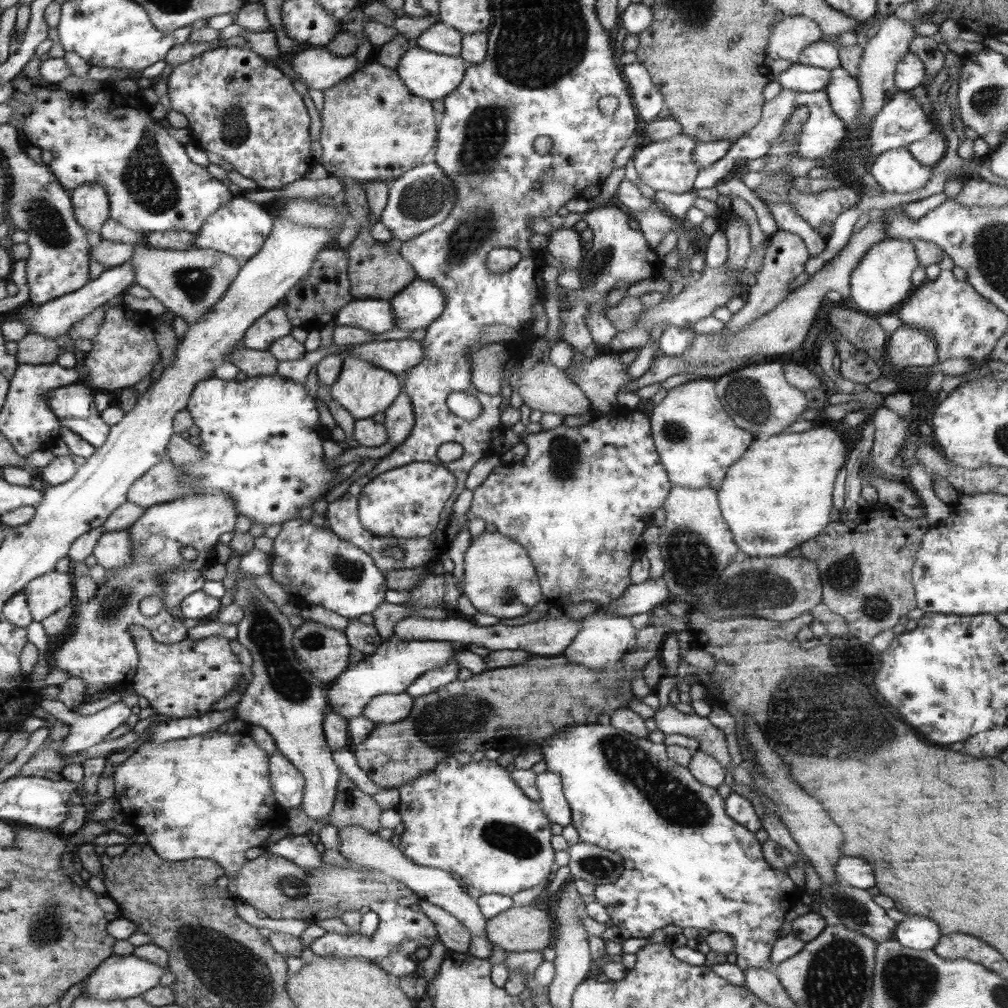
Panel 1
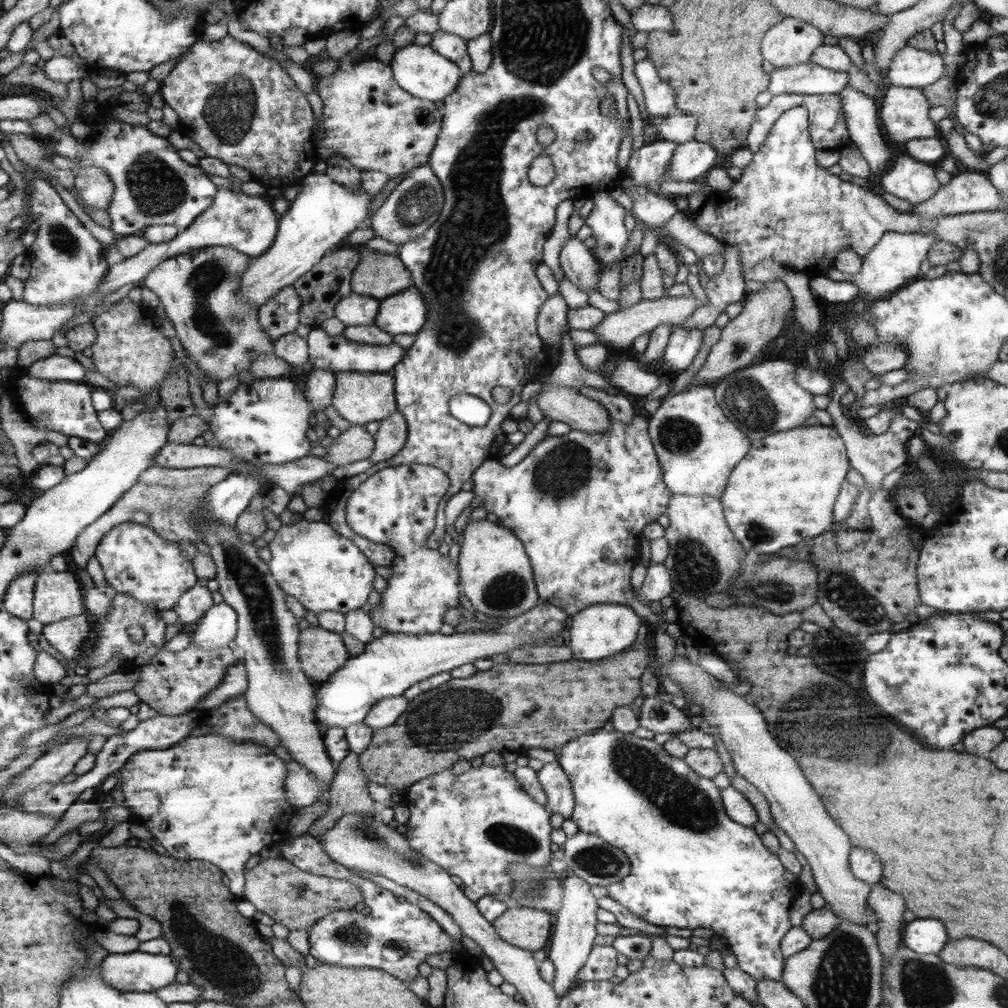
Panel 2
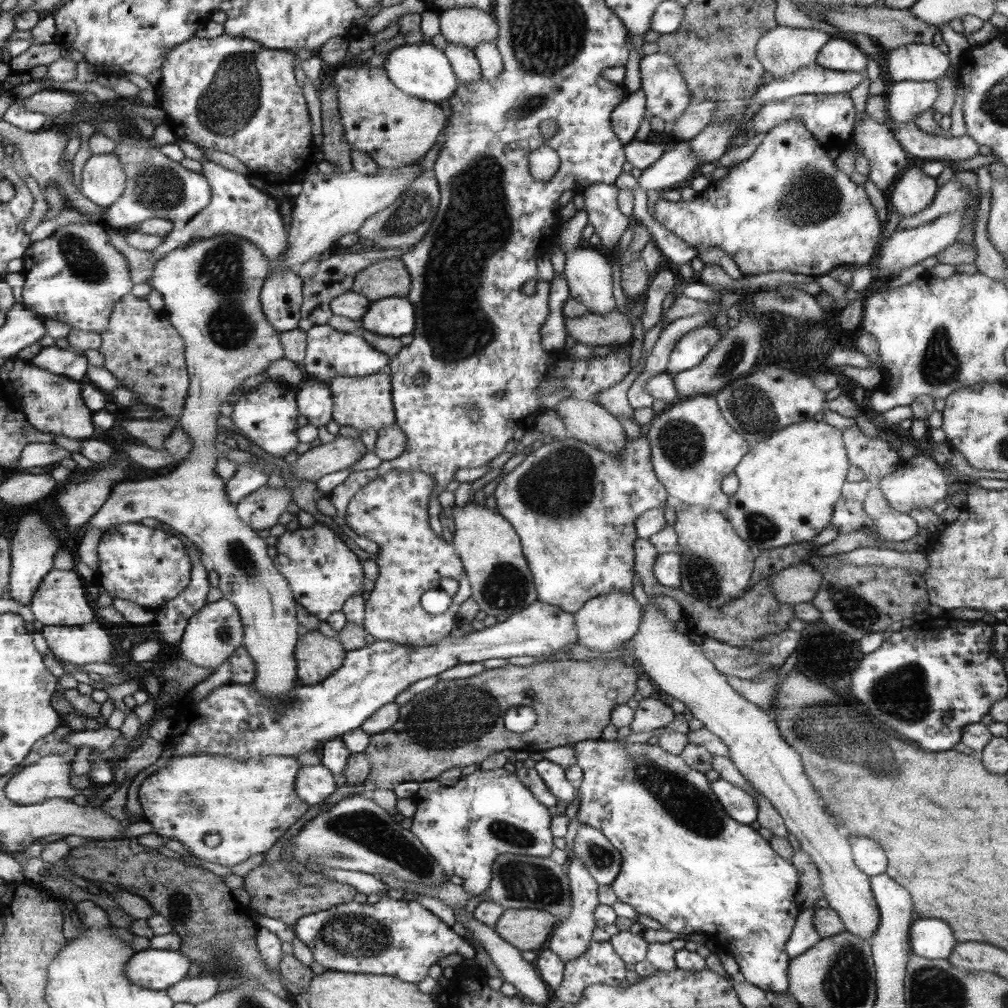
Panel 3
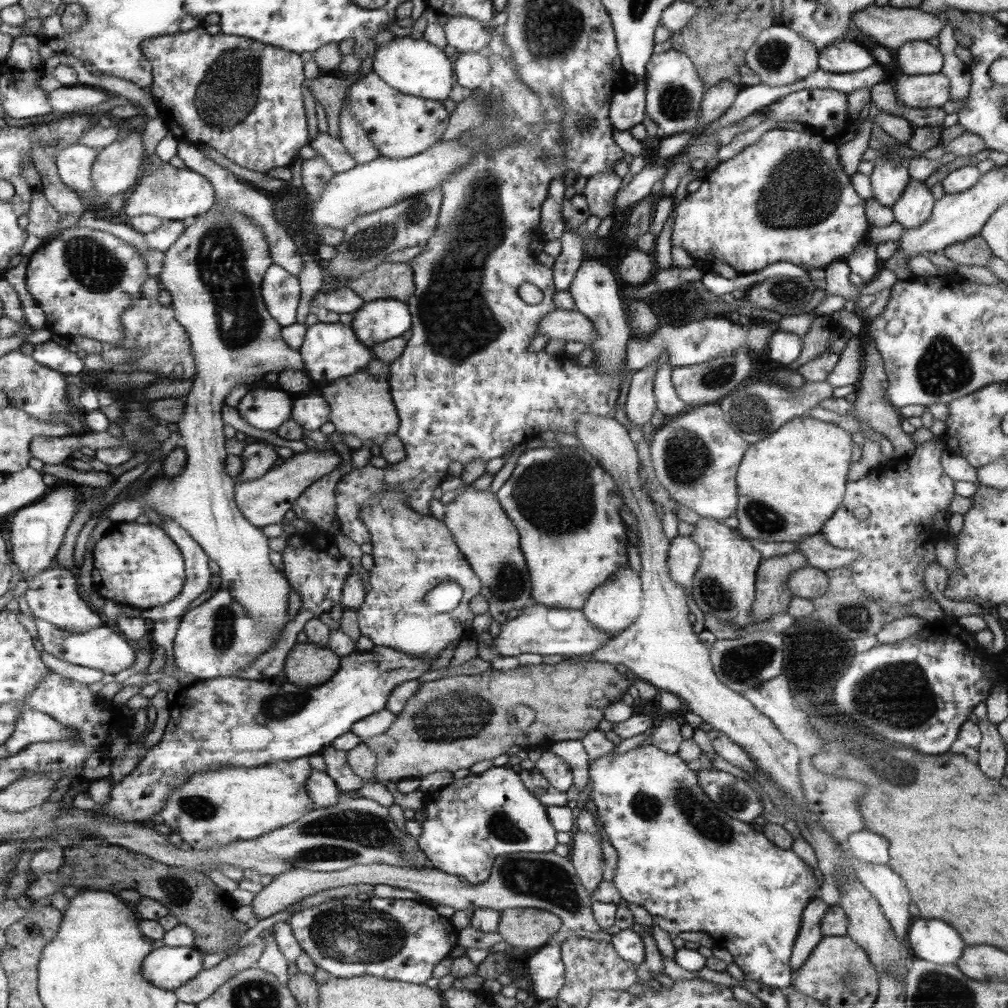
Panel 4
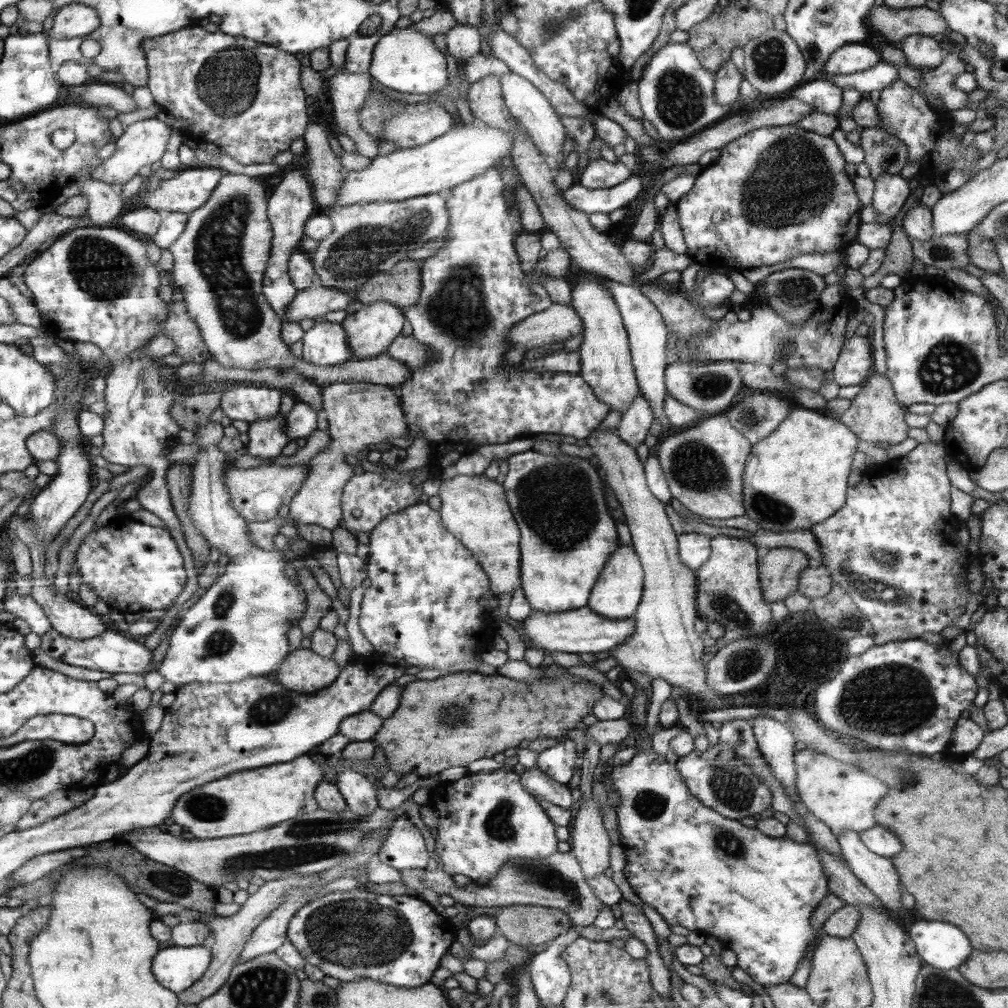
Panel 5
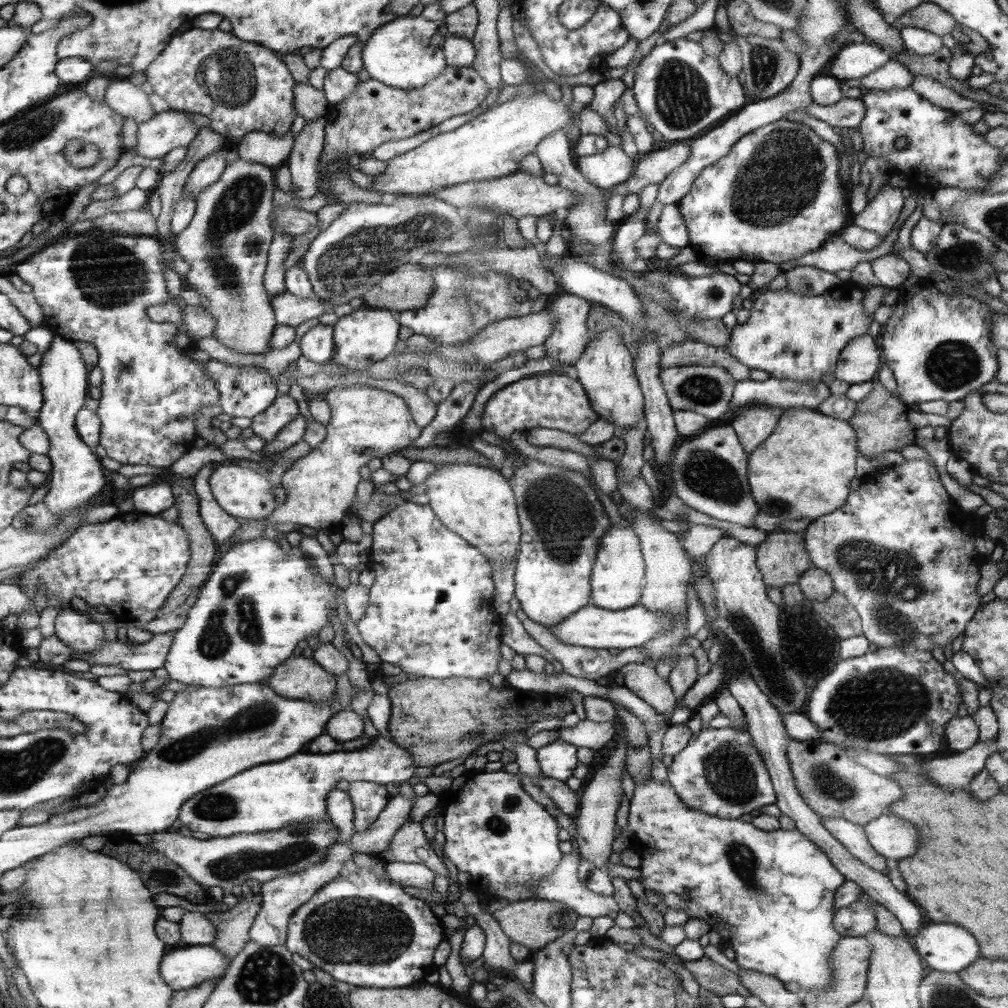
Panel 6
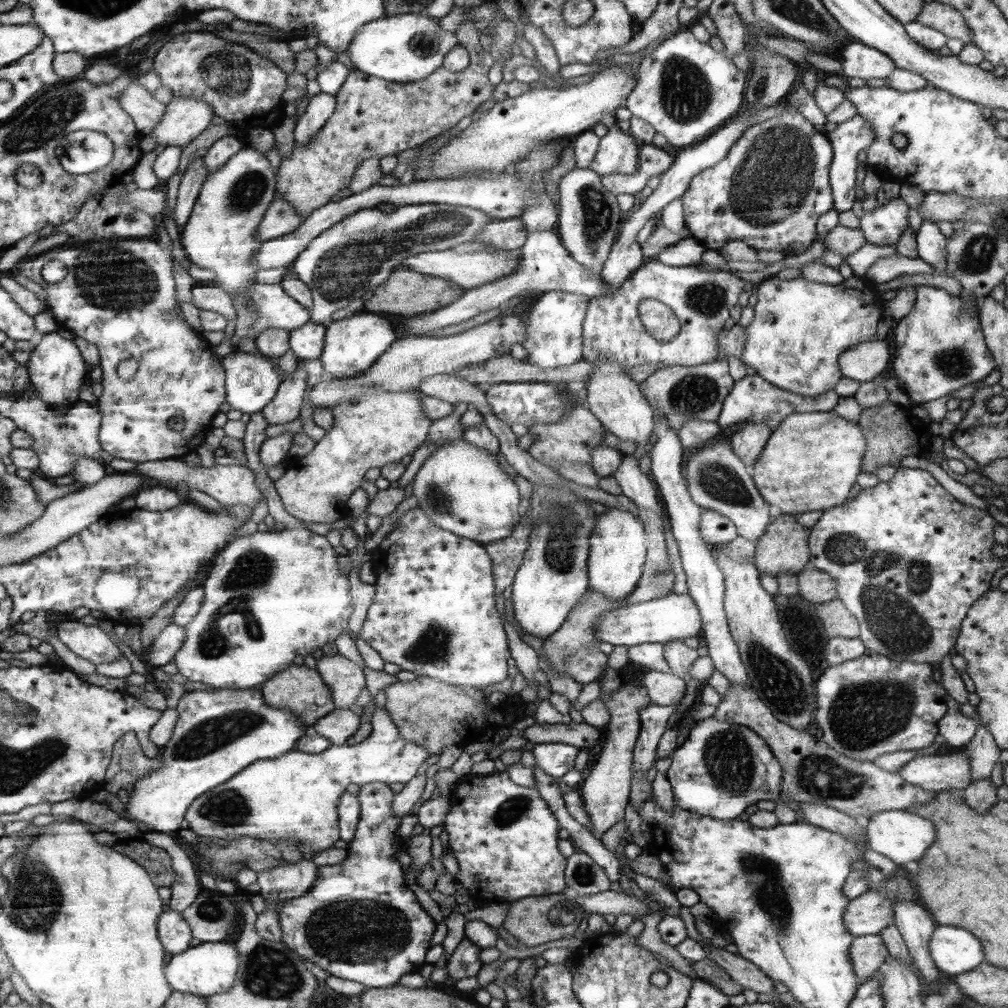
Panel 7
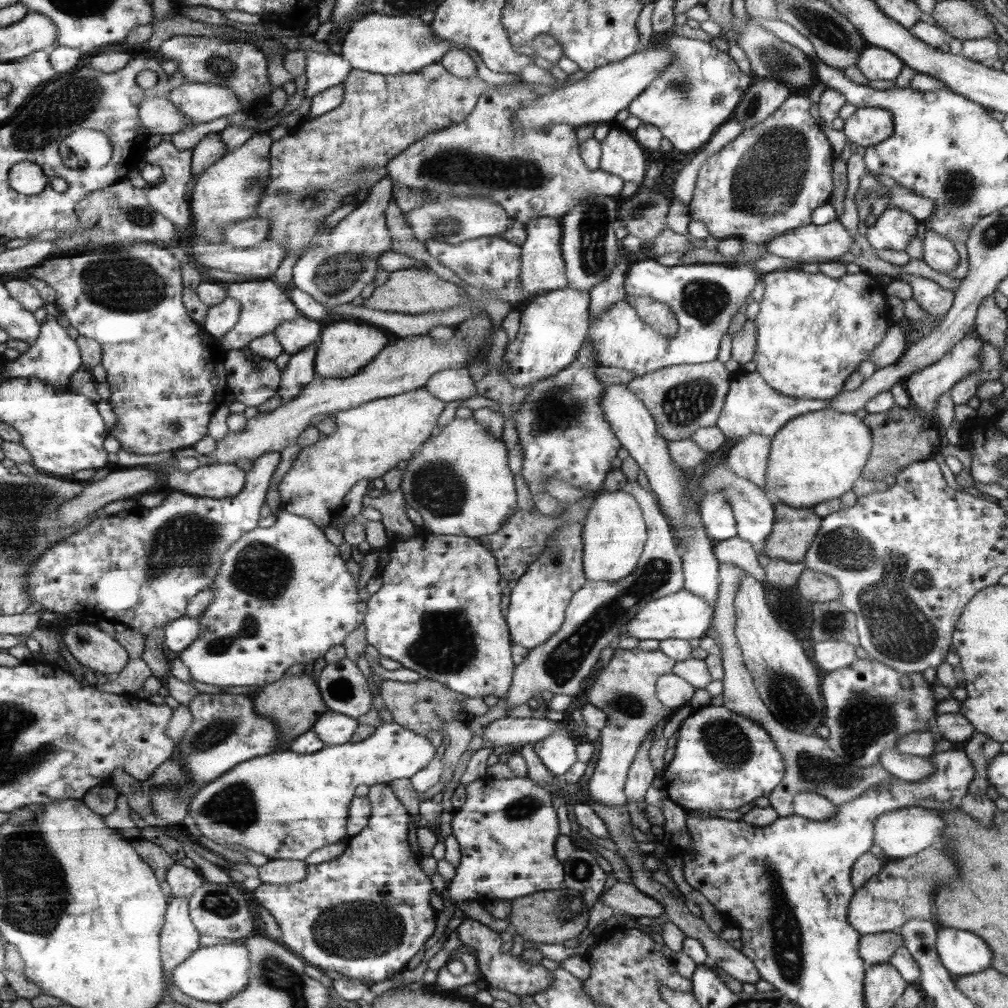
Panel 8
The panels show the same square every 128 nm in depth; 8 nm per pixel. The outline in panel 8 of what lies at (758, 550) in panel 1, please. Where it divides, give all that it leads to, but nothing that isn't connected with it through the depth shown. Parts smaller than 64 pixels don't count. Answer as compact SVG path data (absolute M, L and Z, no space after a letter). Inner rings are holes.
M828 408L797 416L772 437L766 492L774 493L778 502L798 508L840 498L861 478L872 447L870 428L854 413Z

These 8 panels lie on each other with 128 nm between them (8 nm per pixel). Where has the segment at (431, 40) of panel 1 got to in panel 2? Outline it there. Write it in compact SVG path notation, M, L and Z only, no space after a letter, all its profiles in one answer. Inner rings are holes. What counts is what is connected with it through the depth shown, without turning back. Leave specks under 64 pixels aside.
M438 29L432 34L430 46L436 52L443 54L448 60L455 61L462 69L463 74L473 72L473 64L467 51L467 41L454 34L448 34Z

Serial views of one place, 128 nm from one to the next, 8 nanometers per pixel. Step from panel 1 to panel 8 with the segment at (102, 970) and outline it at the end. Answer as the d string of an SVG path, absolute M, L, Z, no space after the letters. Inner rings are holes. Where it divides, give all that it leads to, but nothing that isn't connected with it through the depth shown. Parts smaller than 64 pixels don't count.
M241 941L218 943L212 946L201 946L184 962L173 970L171 980L178 988L196 1000L220 1002L239 995L251 984L251 952Z

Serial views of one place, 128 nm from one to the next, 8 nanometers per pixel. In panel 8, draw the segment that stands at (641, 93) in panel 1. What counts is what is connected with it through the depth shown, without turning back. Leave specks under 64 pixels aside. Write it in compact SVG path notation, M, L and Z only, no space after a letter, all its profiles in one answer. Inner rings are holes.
M671 37L667 43L673 61L655 78L628 110L642 123L653 124L680 152L697 152L714 132L730 121L742 102L752 76L740 72L736 62L711 42L688 37Z

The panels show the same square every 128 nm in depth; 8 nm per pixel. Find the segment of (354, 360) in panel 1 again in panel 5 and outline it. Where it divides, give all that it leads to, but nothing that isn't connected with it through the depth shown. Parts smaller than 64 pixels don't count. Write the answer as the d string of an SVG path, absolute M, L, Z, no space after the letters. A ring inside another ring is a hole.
M342 382L326 386L321 393L323 410L328 420L326 431L331 441L321 455L312 457L306 464L308 467L306 479L288 503L287 518L277 516L268 522L248 522L251 539L254 540L256 547L264 550L275 547L274 536L288 522L294 522L295 525L317 524L330 530L340 526L343 511L343 508L340 508L340 496L343 496L343 489L354 476L353 466L338 466L346 462L344 456L367 454L370 451L367 448L372 444L409 436L411 427L406 410L403 408L399 394L392 387L370 382Z

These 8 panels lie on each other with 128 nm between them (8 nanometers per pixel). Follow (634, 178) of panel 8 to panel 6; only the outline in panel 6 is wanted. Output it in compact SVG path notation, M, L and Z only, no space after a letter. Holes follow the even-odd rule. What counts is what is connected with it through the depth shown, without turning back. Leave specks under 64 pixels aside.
M603 78L593 86L594 99L588 106L592 111L596 111L604 121L608 121L610 131L616 135L619 135L618 122L613 114L612 106L620 99L626 89L626 84L621 79ZM610 144L604 152L580 157L578 168L588 178L588 182L608 191L631 178L634 159L622 147Z

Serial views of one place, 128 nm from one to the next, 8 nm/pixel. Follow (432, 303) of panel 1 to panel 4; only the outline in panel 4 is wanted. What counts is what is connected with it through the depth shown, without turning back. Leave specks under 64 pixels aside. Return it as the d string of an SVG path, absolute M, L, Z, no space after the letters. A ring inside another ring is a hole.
M394 299L367 301L354 313L351 328L369 348L402 334L411 328L413 316L406 302Z

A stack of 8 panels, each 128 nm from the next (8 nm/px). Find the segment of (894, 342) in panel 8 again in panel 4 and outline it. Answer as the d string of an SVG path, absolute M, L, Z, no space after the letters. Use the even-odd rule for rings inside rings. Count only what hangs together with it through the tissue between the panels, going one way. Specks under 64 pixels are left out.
M853 336L848 340L848 346L840 355L833 371L828 375L825 382L832 384L832 387L839 388L840 386L857 386L861 377L861 369L863 366L863 356L865 350L862 340L859 336Z

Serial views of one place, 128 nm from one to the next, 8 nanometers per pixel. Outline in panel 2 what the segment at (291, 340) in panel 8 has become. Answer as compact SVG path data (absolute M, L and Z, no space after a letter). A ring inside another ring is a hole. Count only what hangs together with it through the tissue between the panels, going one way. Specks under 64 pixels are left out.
M321 327L313 328L306 336L309 361L316 370L330 372L393 372L400 360L407 356L407 349L397 343L386 346L360 344L344 335L329 336Z

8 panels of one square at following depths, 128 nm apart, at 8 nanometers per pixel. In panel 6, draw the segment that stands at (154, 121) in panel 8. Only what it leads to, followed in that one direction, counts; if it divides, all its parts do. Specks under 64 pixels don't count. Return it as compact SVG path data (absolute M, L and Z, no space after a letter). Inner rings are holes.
M114 77L105 92L105 103L111 105L120 117L132 119L137 124L155 116L149 98L140 85L132 84L128 78Z

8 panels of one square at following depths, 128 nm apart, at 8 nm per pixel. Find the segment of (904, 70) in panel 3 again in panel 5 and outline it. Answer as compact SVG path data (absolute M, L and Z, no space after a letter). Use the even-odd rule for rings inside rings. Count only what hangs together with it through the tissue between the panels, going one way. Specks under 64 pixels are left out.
M910 35L898 44L912 68L936 68L944 60L942 43L926 35Z

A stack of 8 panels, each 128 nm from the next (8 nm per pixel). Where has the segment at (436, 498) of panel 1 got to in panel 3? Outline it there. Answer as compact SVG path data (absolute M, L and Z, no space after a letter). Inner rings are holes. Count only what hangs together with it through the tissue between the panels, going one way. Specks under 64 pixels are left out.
M393 470L392 472L387 472L384 476L377 478L376 480L368 481L366 486L363 486L353 497L351 502L347 508L347 523L351 525L351 527L360 535L368 537L370 540L375 541L375 543L379 546L378 555L376 555L375 562L378 565L379 572L376 581L374 582L374 590L365 594L365 616L364 618L364 631L370 635L372 635L375 640L392 640L394 643L402 644L402 645L414 645L414 646L424 646L424 645L432 645L432 643L438 642L438 640L442 640L446 638L448 634L450 634L450 630L456 626L456 622L458 622L458 610L460 610L460 604L462 602L466 602L470 596L472 596L471 581L468 580L466 576L466 569L463 567L462 558L458 558L459 553L455 549L454 544L448 544L444 537L441 537L439 533L435 531L431 527L430 523L430 498L432 496L432 492L434 492L435 488L435 477L431 476L431 473L428 472L420 472L419 470ZM444 578L452 578L452 580L456 580L458 582L458 593L454 595L454 599L452 599L452 604L450 604L450 609L444 612L444 614L440 615L432 615L422 606L420 606L422 594L424 592L428 592L428 590L432 590L434 588L438 588L440 580Z

